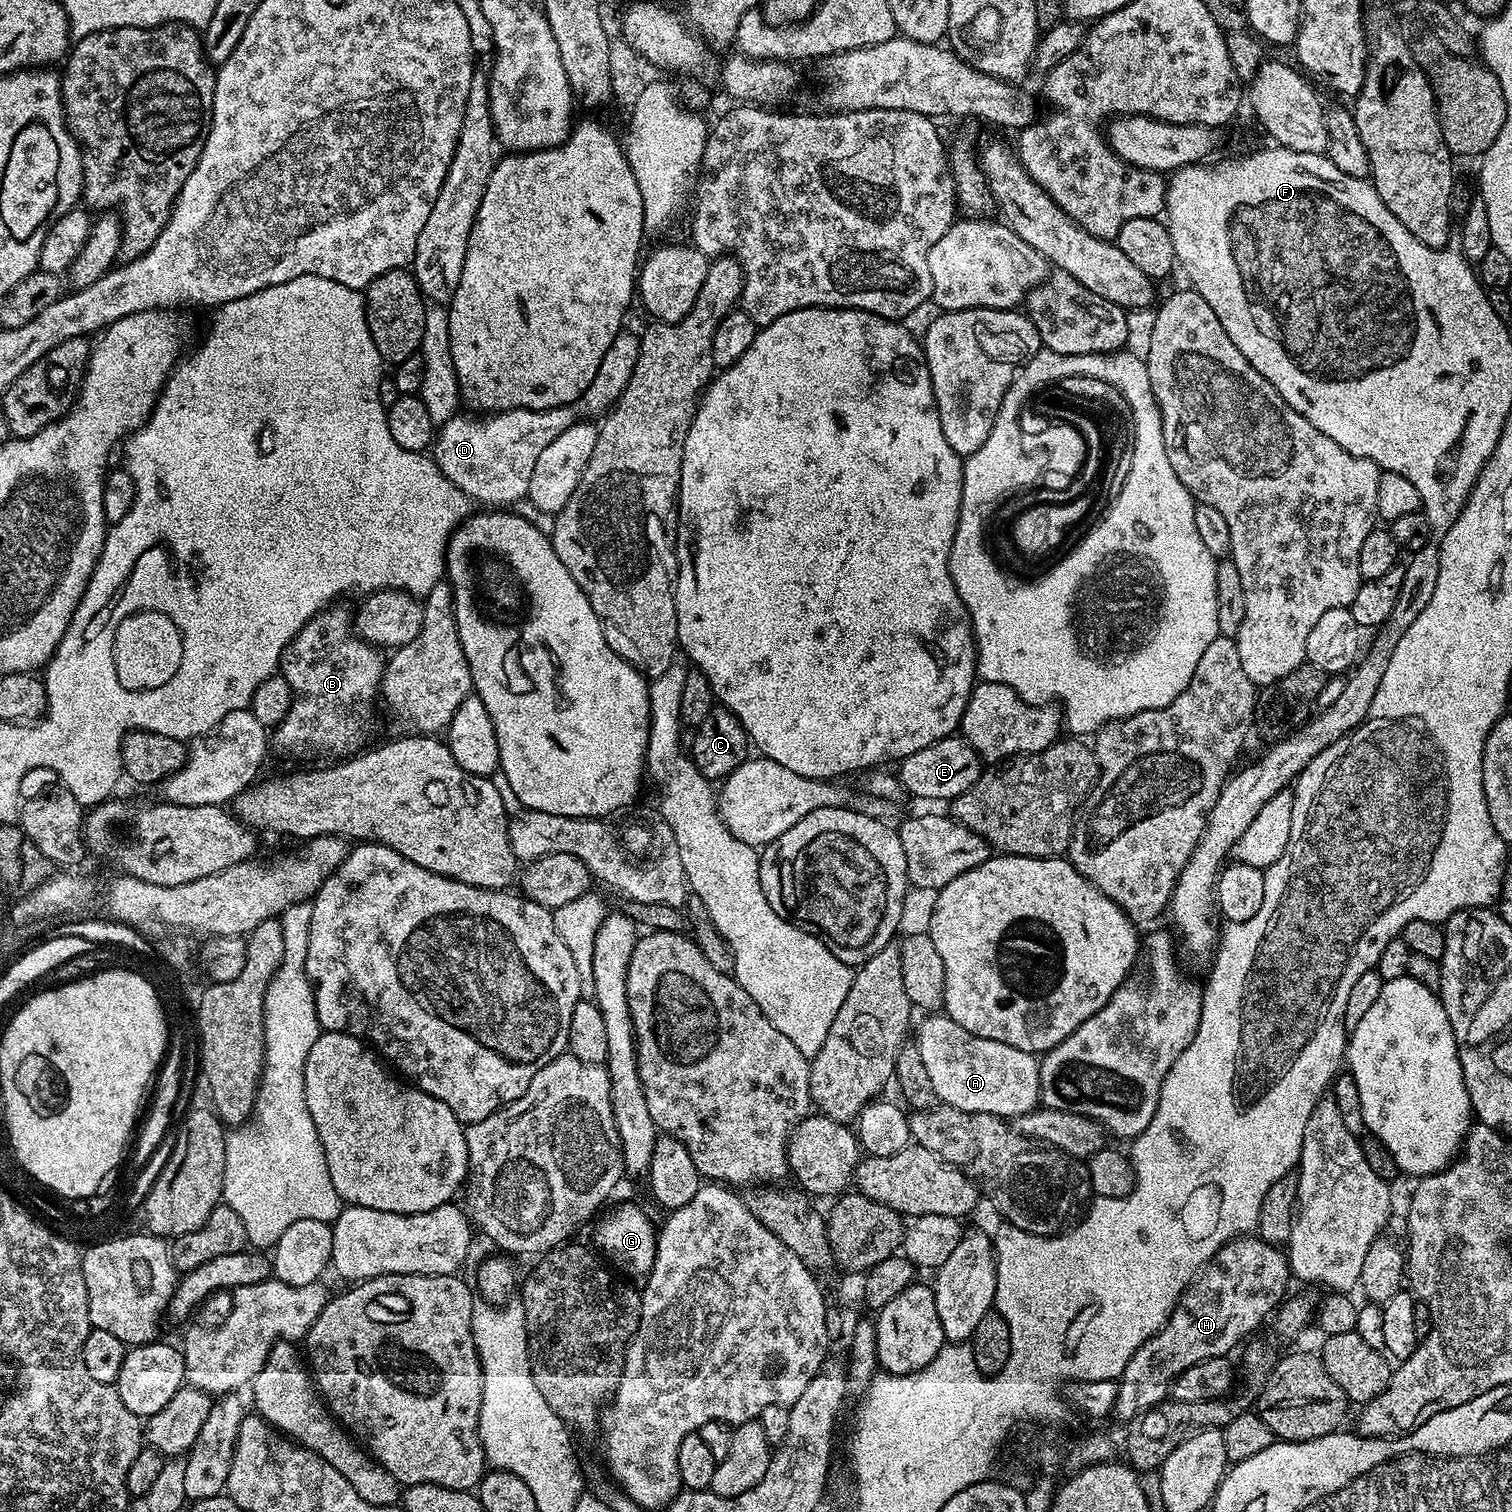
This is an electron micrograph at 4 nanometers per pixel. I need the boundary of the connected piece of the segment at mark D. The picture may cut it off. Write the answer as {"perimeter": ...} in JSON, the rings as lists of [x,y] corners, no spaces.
{"perimeter":[[[620,331],[614,342],[610,342],[610,350],[606,350],[602,366],[598,374],[594,374],[594,382],[590,382],[588,389],[572,404],[546,410],[511,408],[491,413],[487,419],[476,414],[450,417],[434,436],[434,459],[442,474],[473,502],[480,503],[481,500],[484,506],[514,506],[525,499],[538,454],[542,454],[562,430],[570,430],[570,426],[596,418],[592,416],[600,418],[611,412],[626,390],[626,382],[630,382],[630,374],[634,374],[634,366],[638,366],[640,350],[640,336],[628,331]]]}

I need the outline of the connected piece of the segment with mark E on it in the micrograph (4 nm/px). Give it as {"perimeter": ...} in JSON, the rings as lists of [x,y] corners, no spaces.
{"perimeter":[[[953,734],[930,746],[922,746],[922,750],[914,750],[914,754],[899,761],[898,768],[900,786],[907,795],[909,792],[920,800],[951,802],[958,799],[966,790],[970,790],[974,782],[978,782],[982,761],[963,735]]]}

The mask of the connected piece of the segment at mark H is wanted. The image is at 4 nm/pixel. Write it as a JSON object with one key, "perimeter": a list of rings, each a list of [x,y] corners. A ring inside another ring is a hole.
{"perimeter":[[[1256,1234],[1238,1236],[1231,1244],[1223,1244],[1218,1254],[1214,1254],[1214,1258],[1200,1269],[1196,1279],[1180,1295],[1176,1309],[1172,1311],[1160,1333],[1151,1336],[1142,1346],[1138,1346],[1134,1358],[1126,1362],[1126,1370],[1118,1381],[1114,1416],[1124,1420],[1123,1422],[1143,1417],[1157,1404],[1165,1403],[1169,1399],[1172,1381],[1178,1374],[1182,1374],[1182,1370],[1198,1366],[1198,1362],[1206,1362],[1215,1356],[1228,1356],[1231,1348],[1239,1340],[1247,1341],[1255,1333],[1252,1331],[1280,1307],[1289,1291],[1288,1280],[1290,1281],[1290,1269],[1283,1247],[1267,1244]]]}

